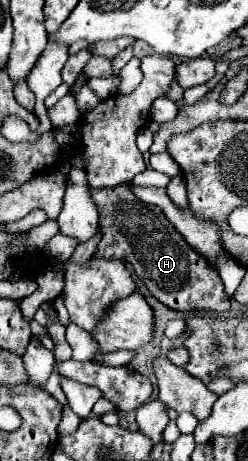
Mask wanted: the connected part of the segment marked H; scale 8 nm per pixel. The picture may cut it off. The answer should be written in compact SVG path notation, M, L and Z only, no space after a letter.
M130 185L116 187L90 187L92 201L100 213L100 227L104 229L104 259L120 259L132 265L132 271L144 281L148 291L176 311L228 311L230 299L226 297L218 271L192 249L176 227L166 221L160 207L142 203L130 191Z

